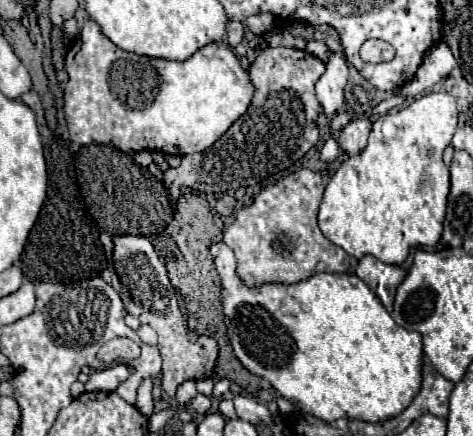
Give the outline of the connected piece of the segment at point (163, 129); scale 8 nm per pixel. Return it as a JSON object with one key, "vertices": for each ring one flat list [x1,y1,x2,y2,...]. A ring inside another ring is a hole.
{"vertices":[[94,20,84,24,80,36,66,54,66,72,70,80,64,88,64,114,70,140,80,146,112,144,126,154,134,154,136,150,158,150,174,156,202,152,210,148,248,110,254,96,254,84,250,82,248,70,224,42,206,44,182,62,148,58,114,46,100,32]]}

